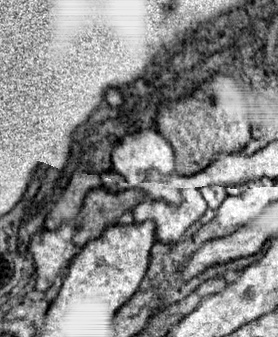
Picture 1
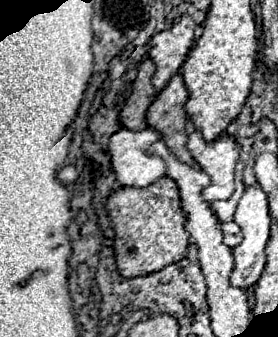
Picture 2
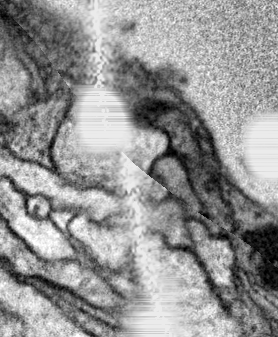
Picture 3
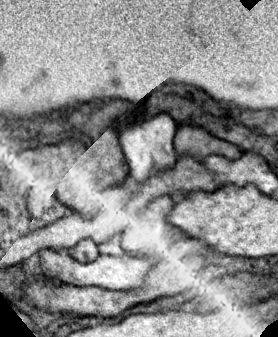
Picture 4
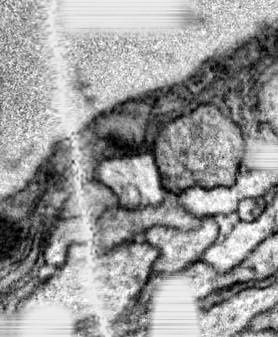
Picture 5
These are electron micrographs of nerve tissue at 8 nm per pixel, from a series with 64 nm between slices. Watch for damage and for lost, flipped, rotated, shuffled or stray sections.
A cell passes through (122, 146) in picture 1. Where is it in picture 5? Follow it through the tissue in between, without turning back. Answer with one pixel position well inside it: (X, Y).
(140, 171)

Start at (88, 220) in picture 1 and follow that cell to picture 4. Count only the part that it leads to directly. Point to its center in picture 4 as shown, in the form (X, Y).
(189, 173)

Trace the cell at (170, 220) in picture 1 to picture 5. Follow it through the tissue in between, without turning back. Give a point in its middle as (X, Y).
(178, 248)

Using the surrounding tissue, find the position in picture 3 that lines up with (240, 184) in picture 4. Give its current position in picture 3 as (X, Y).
(198, 259)

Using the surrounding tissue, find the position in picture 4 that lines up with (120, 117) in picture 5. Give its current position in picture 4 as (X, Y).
(101, 112)

